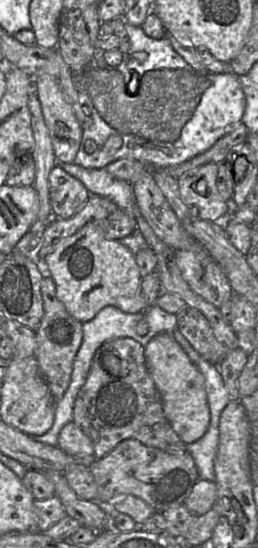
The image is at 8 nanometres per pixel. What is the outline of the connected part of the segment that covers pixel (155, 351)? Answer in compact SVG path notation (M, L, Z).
M170 333L153 337L145 347L145 357L172 429L186 445L197 441L206 433L211 420L203 374Z

